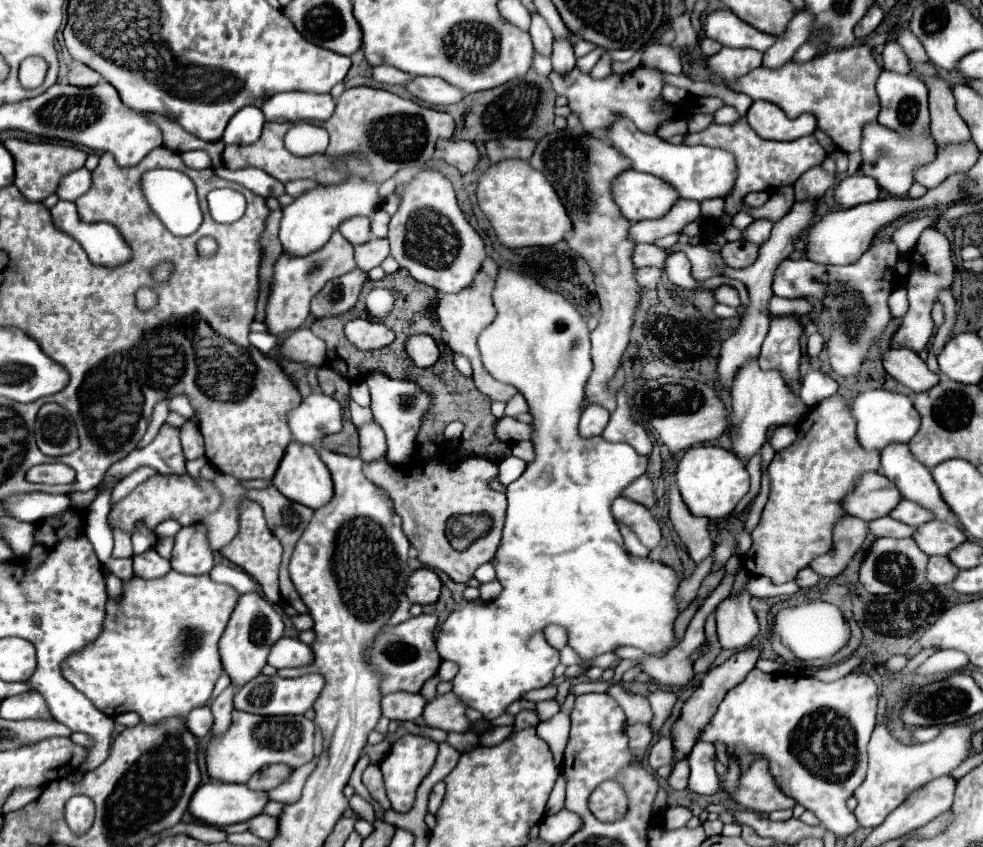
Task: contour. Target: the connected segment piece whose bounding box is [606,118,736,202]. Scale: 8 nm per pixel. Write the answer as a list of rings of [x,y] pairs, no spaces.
[[[618,118],[608,126],[608,138],[610,142],[626,154],[634,170],[646,172],[652,176],[658,176],[666,180],[668,184],[676,186],[678,194],[688,200],[710,200],[710,198],[724,198],[736,182],[736,160],[730,152],[722,148],[708,148],[708,146],[686,146],[686,144],[670,144],[656,134],[644,134],[640,132],[632,120],[628,118]]]

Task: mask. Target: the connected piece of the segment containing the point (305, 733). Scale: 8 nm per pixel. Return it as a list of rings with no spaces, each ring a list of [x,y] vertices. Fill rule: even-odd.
[[[234,710],[230,728],[222,736],[208,740],[206,770],[214,780],[246,784],[254,772],[270,764],[286,762],[298,768],[314,758],[314,730],[312,720],[304,716],[256,716]]]

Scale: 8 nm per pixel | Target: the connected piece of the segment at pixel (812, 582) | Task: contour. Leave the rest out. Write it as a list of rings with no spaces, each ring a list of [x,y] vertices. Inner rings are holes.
[[[804,568],[804,570],[800,570],[798,576],[796,576],[796,584],[798,584],[800,588],[810,588],[810,586],[816,586],[818,582],[820,582],[820,576],[818,576],[812,568]]]

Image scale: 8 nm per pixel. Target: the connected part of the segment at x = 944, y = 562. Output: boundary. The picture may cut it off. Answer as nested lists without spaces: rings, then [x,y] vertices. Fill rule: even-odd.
[[[932,556],[928,560],[928,582],[932,584],[950,584],[956,578],[956,572],[960,572],[958,566],[952,566],[950,558],[946,556]]]

